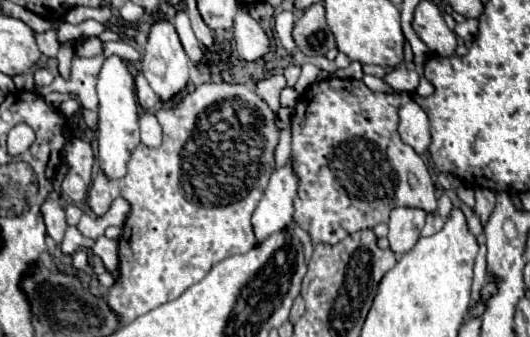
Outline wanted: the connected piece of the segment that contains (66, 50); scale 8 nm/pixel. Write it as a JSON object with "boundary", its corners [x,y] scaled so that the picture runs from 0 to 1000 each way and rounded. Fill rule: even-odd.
{"boundary":[[[134,125],[115,131],[115,148],[111,148],[108,172],[111,172],[111,214],[119,226],[126,226],[130,202],[134,202],[134,172],[138,172],[138,136],[134,136]]]}

